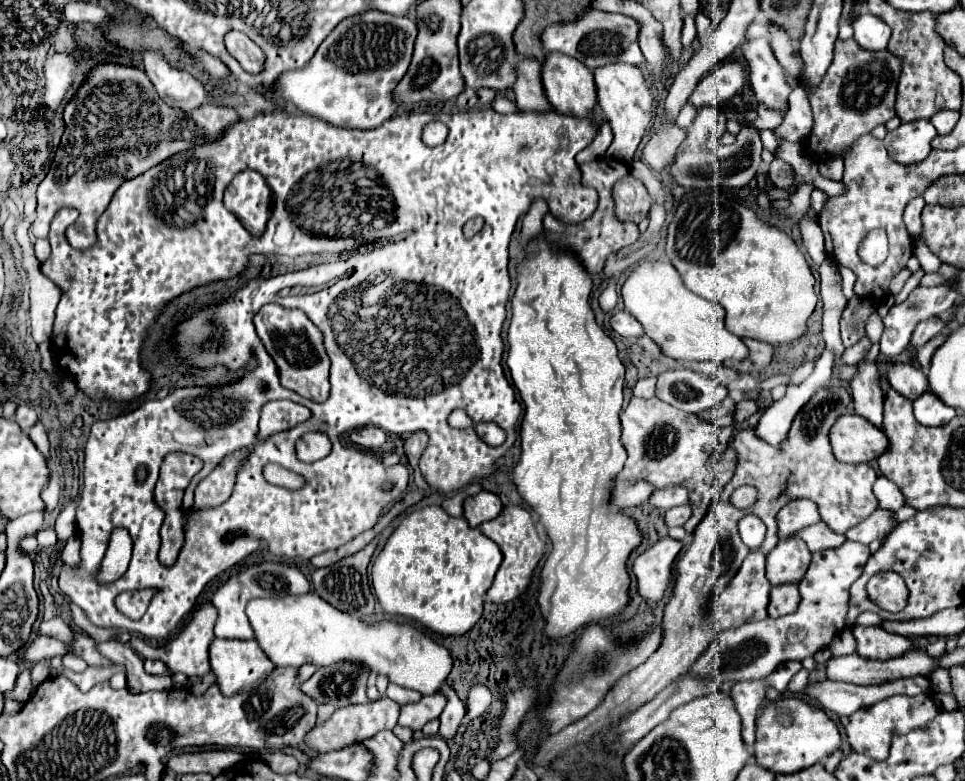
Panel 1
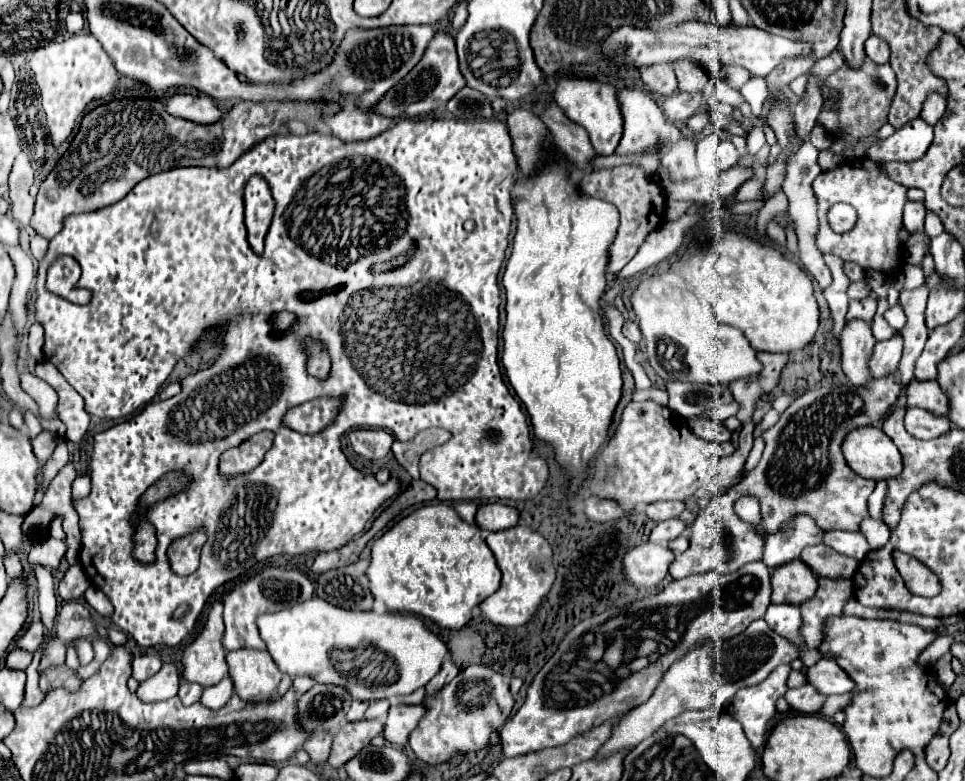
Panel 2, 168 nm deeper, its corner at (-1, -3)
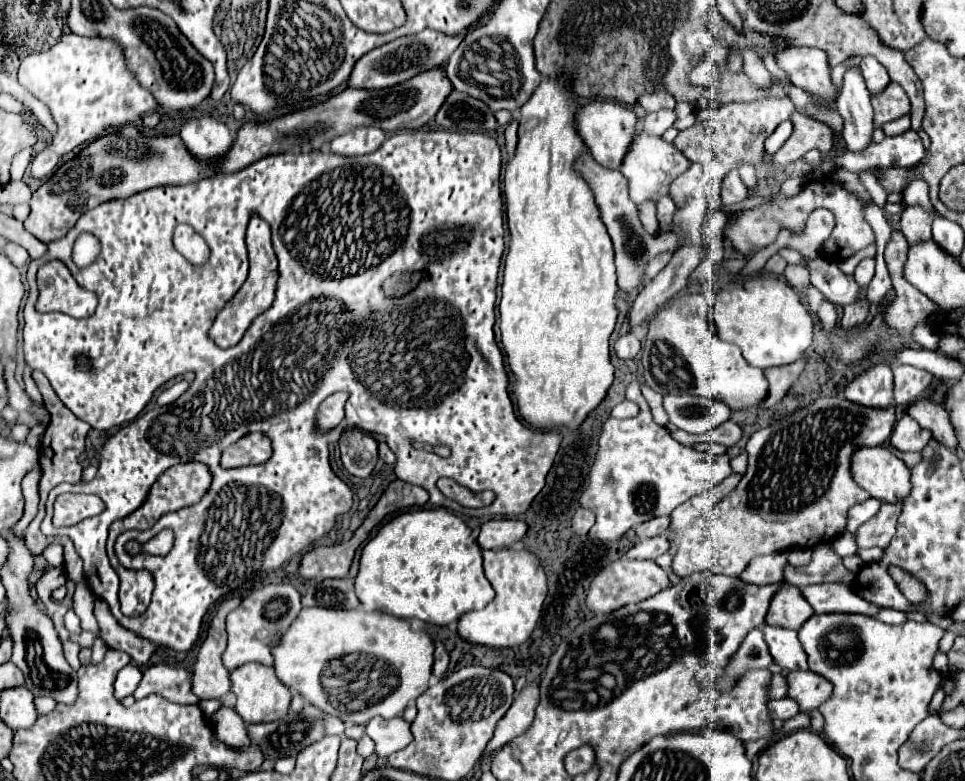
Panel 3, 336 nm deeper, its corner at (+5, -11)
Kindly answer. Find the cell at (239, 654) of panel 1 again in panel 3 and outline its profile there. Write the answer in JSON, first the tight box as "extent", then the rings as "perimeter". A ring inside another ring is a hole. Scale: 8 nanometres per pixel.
{"extent":[230,664,290,722],"perimeter":[[[244,664],[230,672],[230,682],[232,682],[232,692],[236,694],[236,712],[242,716],[246,722],[272,722],[282,716],[286,716],[288,706],[290,706],[290,690],[276,678],[274,670],[270,666],[262,664]]]}

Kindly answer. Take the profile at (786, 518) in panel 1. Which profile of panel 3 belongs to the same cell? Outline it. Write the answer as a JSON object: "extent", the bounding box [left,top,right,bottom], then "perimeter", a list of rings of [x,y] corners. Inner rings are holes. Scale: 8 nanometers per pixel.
{"extent":[740,550,788,584],"perimeter":[[[788,550],[772,552],[770,556],[756,556],[740,574],[750,584],[780,584],[782,570],[788,566]]]}

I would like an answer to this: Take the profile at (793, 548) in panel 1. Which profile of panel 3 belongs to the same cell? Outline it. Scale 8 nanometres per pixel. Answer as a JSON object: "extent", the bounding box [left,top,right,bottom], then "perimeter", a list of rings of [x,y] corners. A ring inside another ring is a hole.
{"extent":[766,582,814,630],"perimeter":[[[782,582],[770,602],[766,624],[798,630],[814,614],[812,606],[802,596],[802,590],[794,584]]]}

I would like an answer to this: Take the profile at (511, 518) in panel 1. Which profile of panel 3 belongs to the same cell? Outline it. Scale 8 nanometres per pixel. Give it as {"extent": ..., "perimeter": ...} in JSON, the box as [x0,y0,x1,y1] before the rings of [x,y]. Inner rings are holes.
{"extent":[458,548,546,648],"perimeter":[[[498,548],[484,550],[484,572],[496,590],[494,600],[476,612],[468,612],[458,622],[458,634],[464,640],[486,644],[492,648],[520,646],[526,642],[540,618],[546,598],[546,574],[534,552],[528,548]]]}

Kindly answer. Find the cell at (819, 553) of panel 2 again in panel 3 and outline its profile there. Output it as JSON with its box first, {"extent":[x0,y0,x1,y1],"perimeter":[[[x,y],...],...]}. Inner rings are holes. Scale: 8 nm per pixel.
{"extent":[790,548,810,566],"perimeter":[[[794,548],[790,550],[790,564],[792,566],[806,566],[810,564],[810,550],[804,550],[804,548]]]}

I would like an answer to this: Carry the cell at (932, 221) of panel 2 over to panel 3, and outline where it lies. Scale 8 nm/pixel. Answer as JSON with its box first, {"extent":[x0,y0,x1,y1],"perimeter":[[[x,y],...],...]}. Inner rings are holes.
{"extent":[904,182,934,210],"perimeter":[[[912,182],[904,192],[906,206],[918,206],[924,210],[934,210],[928,198],[928,184],[926,182]]]}

